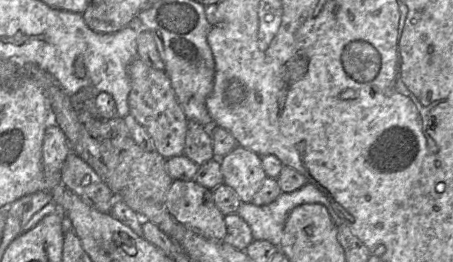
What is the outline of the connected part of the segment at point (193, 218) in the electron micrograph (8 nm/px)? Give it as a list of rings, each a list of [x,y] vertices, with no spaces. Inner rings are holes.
[[[173,180],[164,200],[167,211],[179,223],[213,241],[226,235],[225,216],[216,207],[213,190],[194,180]]]

